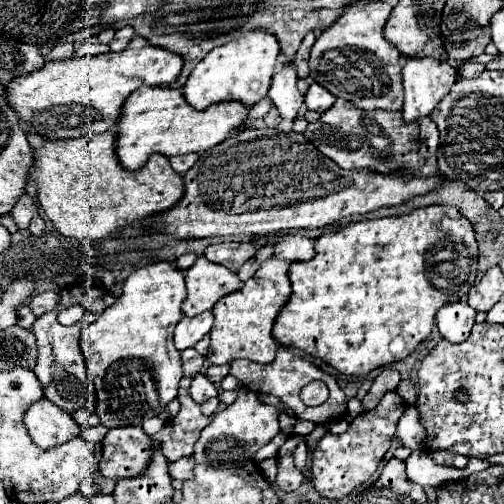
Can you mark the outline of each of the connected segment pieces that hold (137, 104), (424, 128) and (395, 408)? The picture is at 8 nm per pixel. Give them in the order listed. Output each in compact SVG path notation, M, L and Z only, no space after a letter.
M140 87L128 97L120 111L120 121L116 123L116 157L126 171L136 171L146 165L152 153L172 157L212 149L236 133L236 127L244 123L248 111L250 109L238 101L218 103L206 111L196 111L186 103L180 89Z
M424 117L418 121L420 123L420 141L428 145L429 156L437 152L440 141L439 130L436 129L436 123L430 117Z
M396 391L386 393L382 401L378 403L378 407L358 415L350 423L346 433L342 435L328 433L318 443L318 449L314 451L312 477L314 477L314 487L320 493L320 497L340 501L342 497L352 493L358 485L366 483L374 475L374 471L378 469L378 463L384 459L386 451L390 449L398 419L402 417L404 409L406 409L406 401Z

